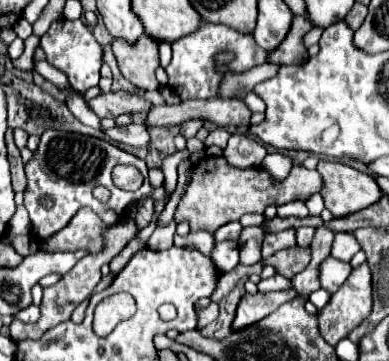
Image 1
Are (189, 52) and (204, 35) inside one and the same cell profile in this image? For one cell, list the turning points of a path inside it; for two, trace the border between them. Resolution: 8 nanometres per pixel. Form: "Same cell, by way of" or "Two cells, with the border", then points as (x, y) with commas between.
Same cell, by way of (198, 41)

